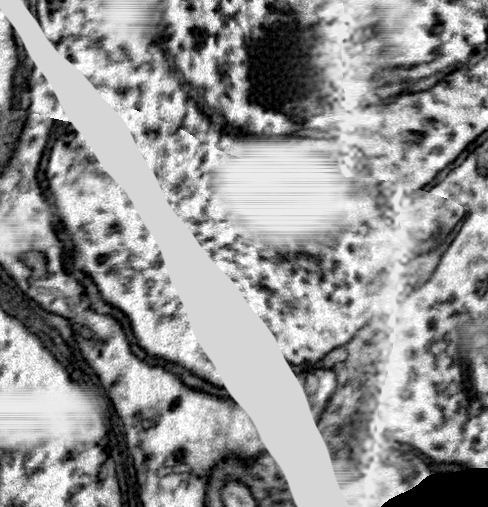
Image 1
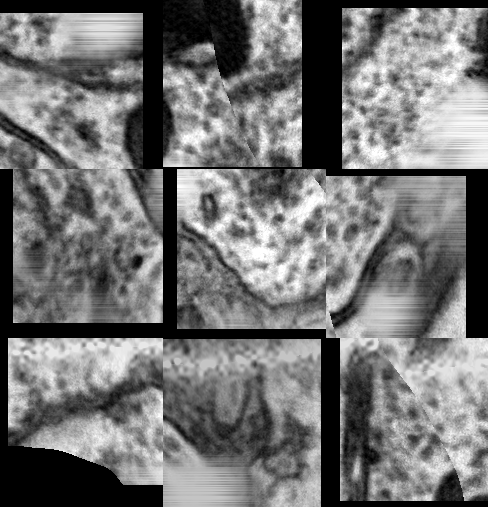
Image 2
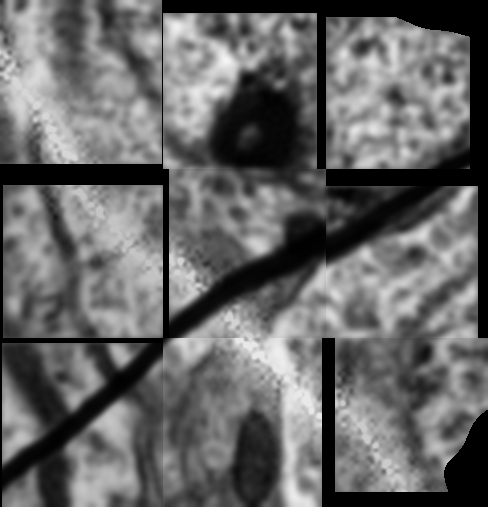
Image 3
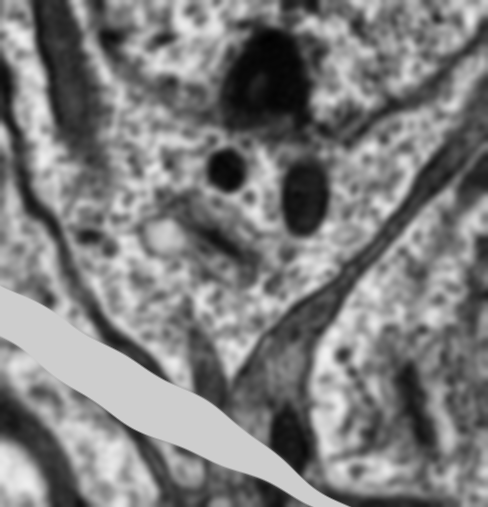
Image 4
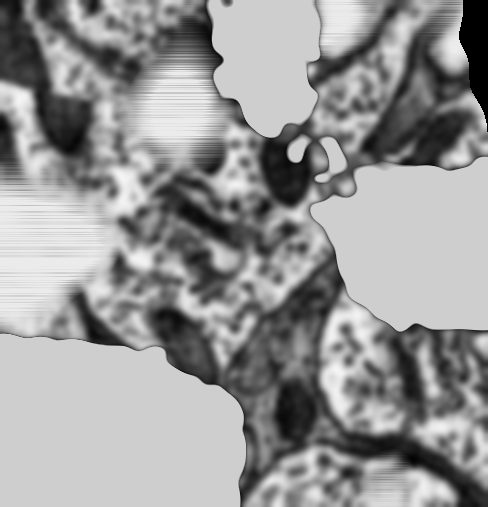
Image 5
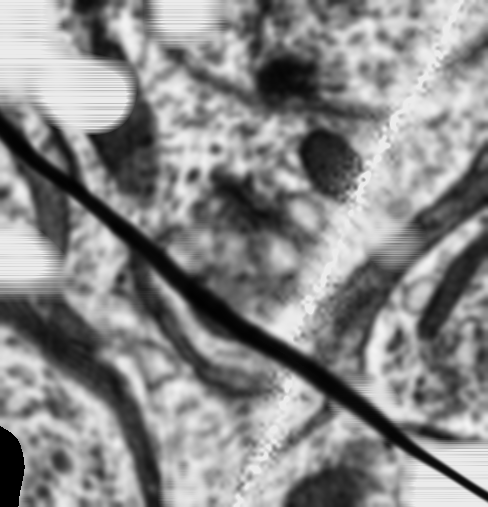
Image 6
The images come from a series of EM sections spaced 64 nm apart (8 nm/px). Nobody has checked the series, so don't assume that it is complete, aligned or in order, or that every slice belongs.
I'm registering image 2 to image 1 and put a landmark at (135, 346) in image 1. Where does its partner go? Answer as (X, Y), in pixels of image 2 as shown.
(357, 301)

